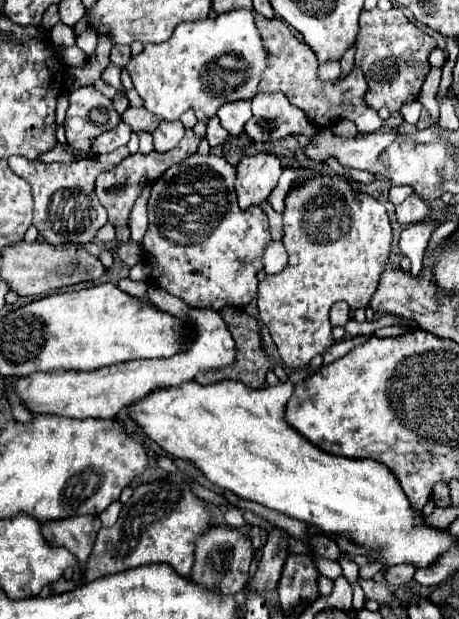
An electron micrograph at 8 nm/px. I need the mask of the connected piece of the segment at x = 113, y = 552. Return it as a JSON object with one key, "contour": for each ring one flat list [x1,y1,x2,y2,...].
{"contour":[[188,472,168,474,168,478,136,488,130,500,122,506,116,526,98,532,88,558,86,582,154,562,172,564,180,576,188,578,194,564,194,540,210,526,210,512,190,490,190,480,192,476]]}

